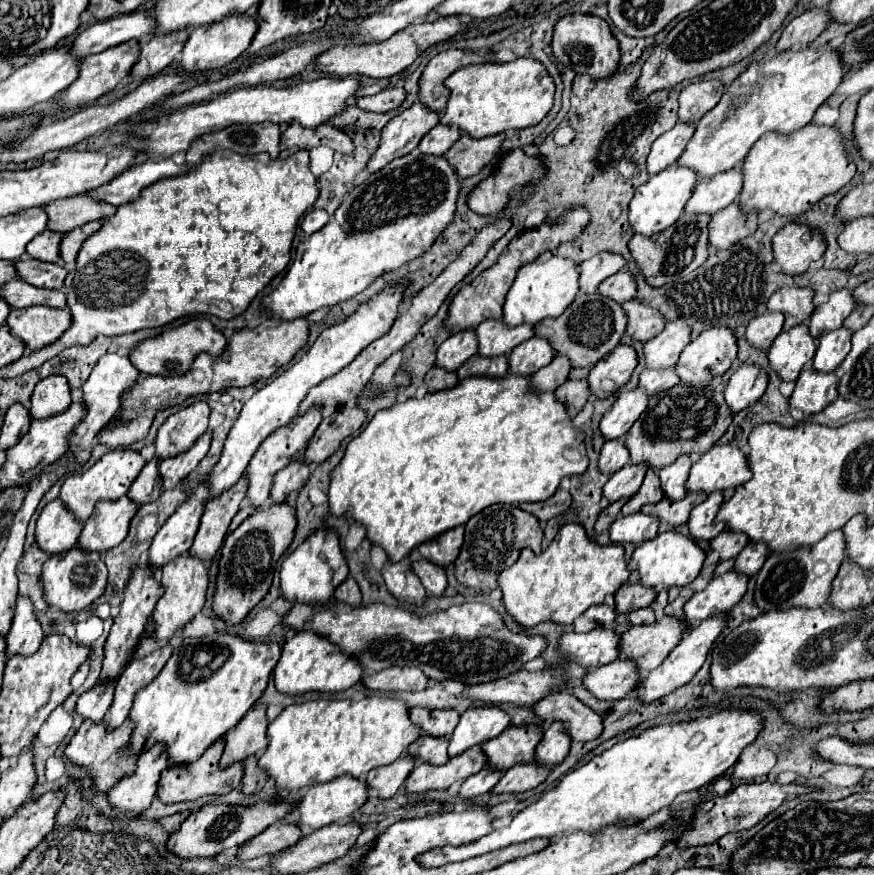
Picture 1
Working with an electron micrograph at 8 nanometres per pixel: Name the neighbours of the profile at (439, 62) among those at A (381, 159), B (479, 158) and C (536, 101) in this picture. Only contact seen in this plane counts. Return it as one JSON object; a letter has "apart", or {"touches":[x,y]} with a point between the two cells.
{"A":{"touches":[427,107]},"B":"apart","C":{"touches":[453,73]}}

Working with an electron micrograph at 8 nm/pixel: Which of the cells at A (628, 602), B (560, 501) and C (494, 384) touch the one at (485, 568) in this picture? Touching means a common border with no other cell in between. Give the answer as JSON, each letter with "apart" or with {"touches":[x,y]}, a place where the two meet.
{"A":"apart","B":{"touches":[531,513]},"C":{"touches":[488,506]}}

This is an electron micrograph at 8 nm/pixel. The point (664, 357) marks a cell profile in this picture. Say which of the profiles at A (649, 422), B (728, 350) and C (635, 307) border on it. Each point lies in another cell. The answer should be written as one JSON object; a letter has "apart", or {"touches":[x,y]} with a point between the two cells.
{"A":"apart","B":{"touches":[681,351]},"C":{"touches":[657,333]}}

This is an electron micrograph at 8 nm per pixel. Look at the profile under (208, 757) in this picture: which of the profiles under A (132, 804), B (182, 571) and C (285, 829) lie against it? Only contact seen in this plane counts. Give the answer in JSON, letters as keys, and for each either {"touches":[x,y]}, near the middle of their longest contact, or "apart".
{"A":{"touches":[159,778]},"B":"apart","C":"apart"}

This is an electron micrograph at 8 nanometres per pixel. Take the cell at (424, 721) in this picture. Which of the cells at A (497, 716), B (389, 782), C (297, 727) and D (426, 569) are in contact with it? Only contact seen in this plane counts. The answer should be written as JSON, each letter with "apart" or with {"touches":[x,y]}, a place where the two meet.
{"A":{"touches":[456,726]},"B":"apart","C":{"touches":[413,721]},"D":"apart"}

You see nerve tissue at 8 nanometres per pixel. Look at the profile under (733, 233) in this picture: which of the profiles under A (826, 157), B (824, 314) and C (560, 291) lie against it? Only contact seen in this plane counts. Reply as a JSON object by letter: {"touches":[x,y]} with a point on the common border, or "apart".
{"A":{"touches":[744,210]},"B":"apart","C":"apart"}

